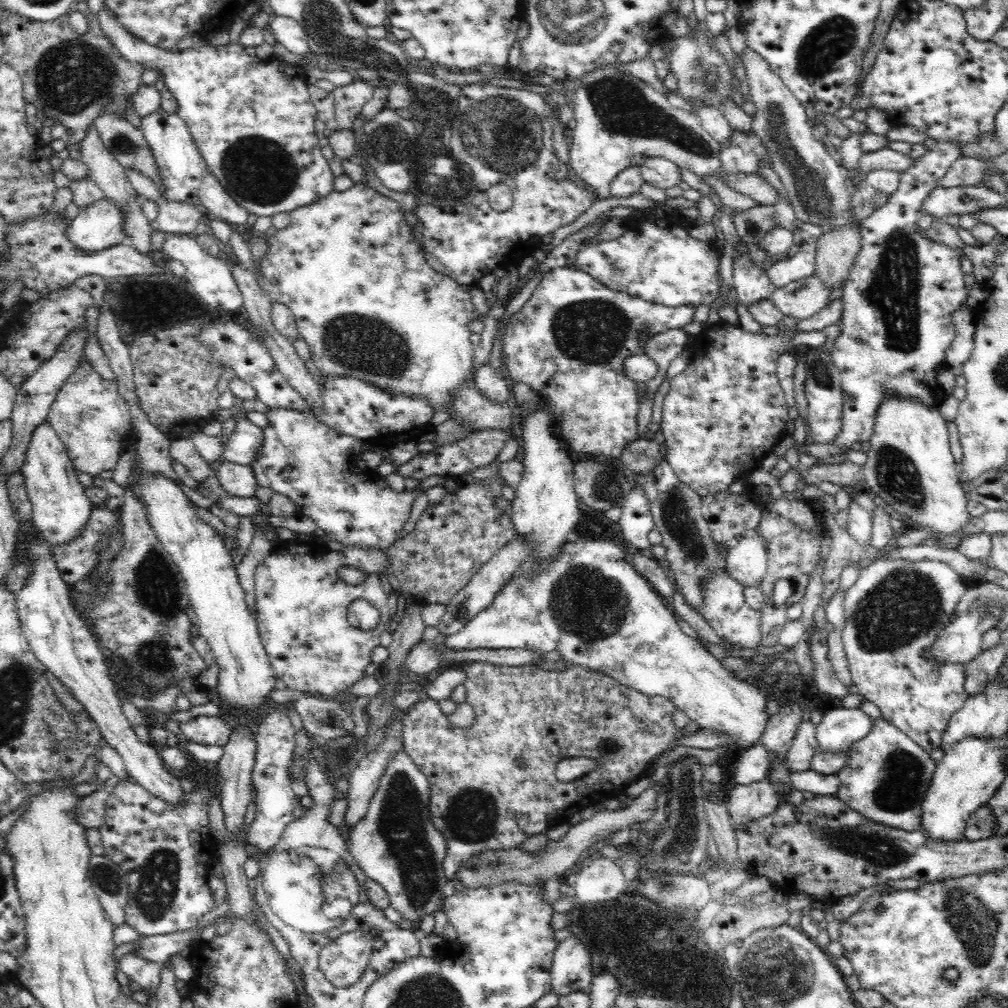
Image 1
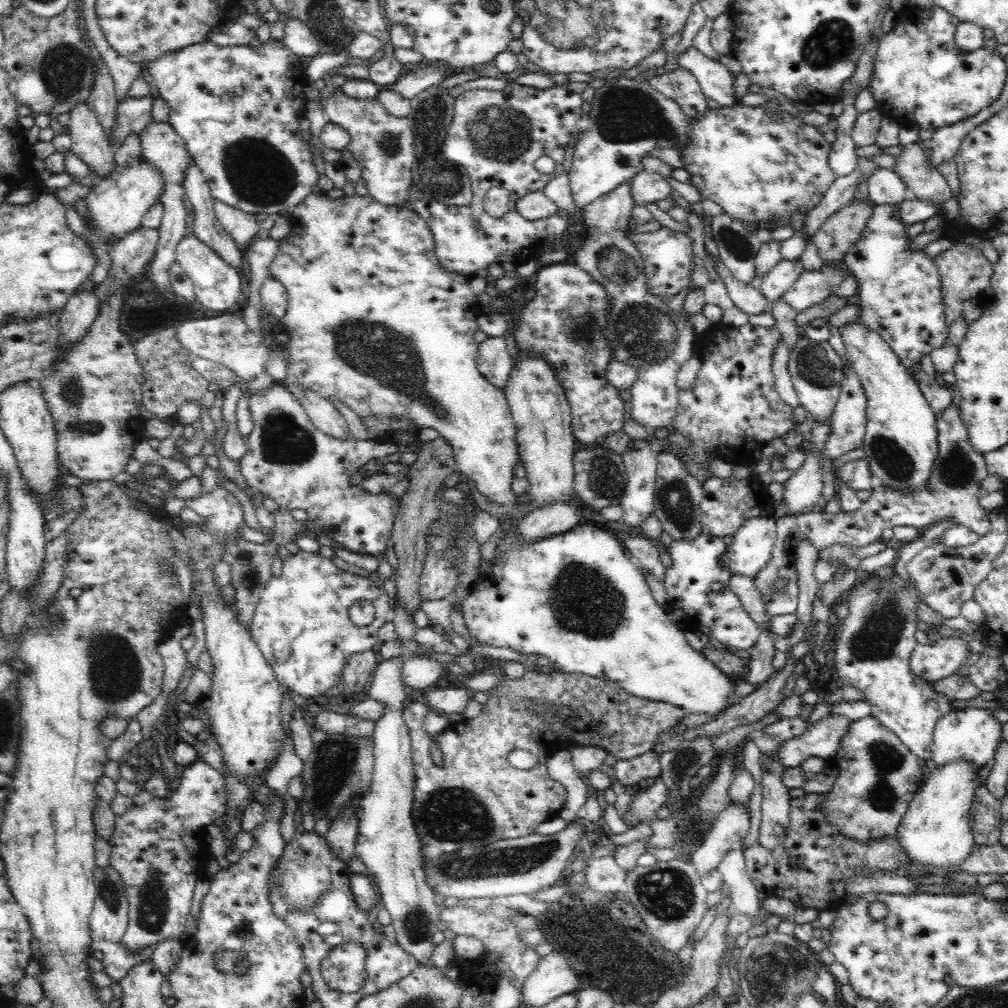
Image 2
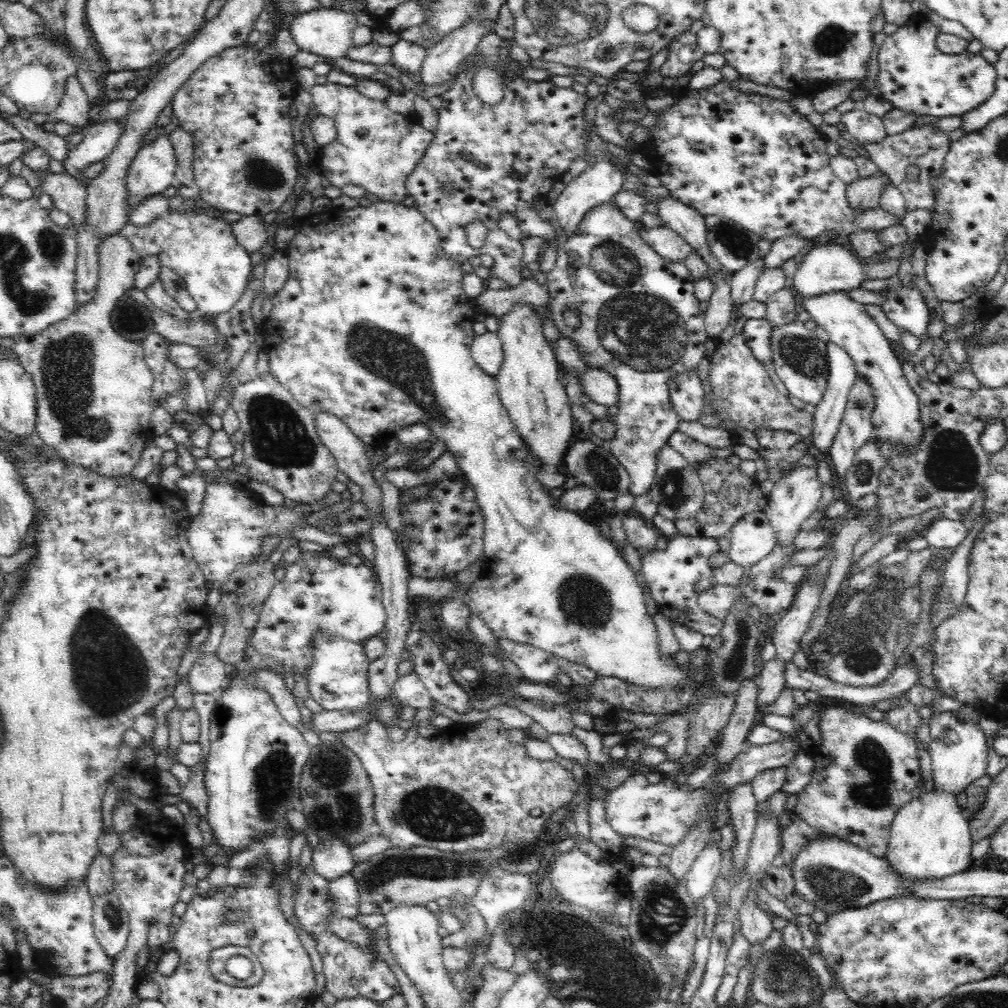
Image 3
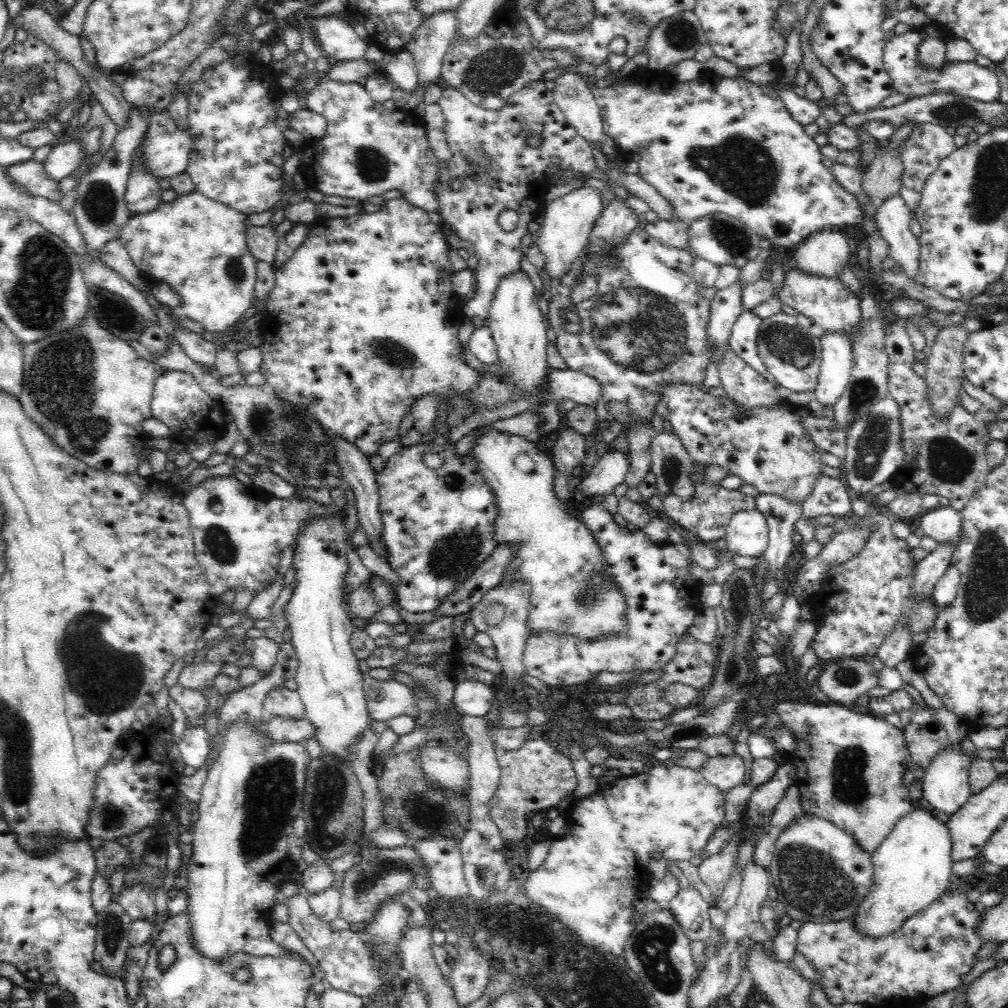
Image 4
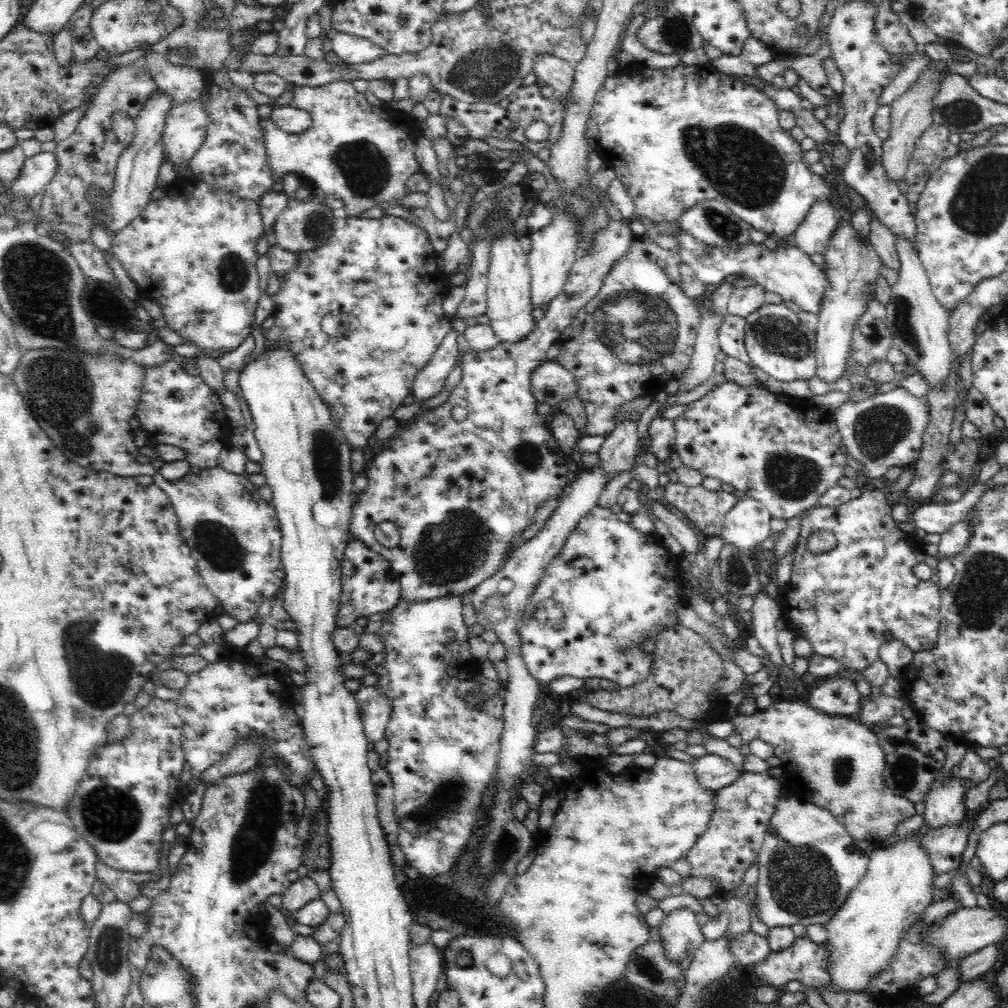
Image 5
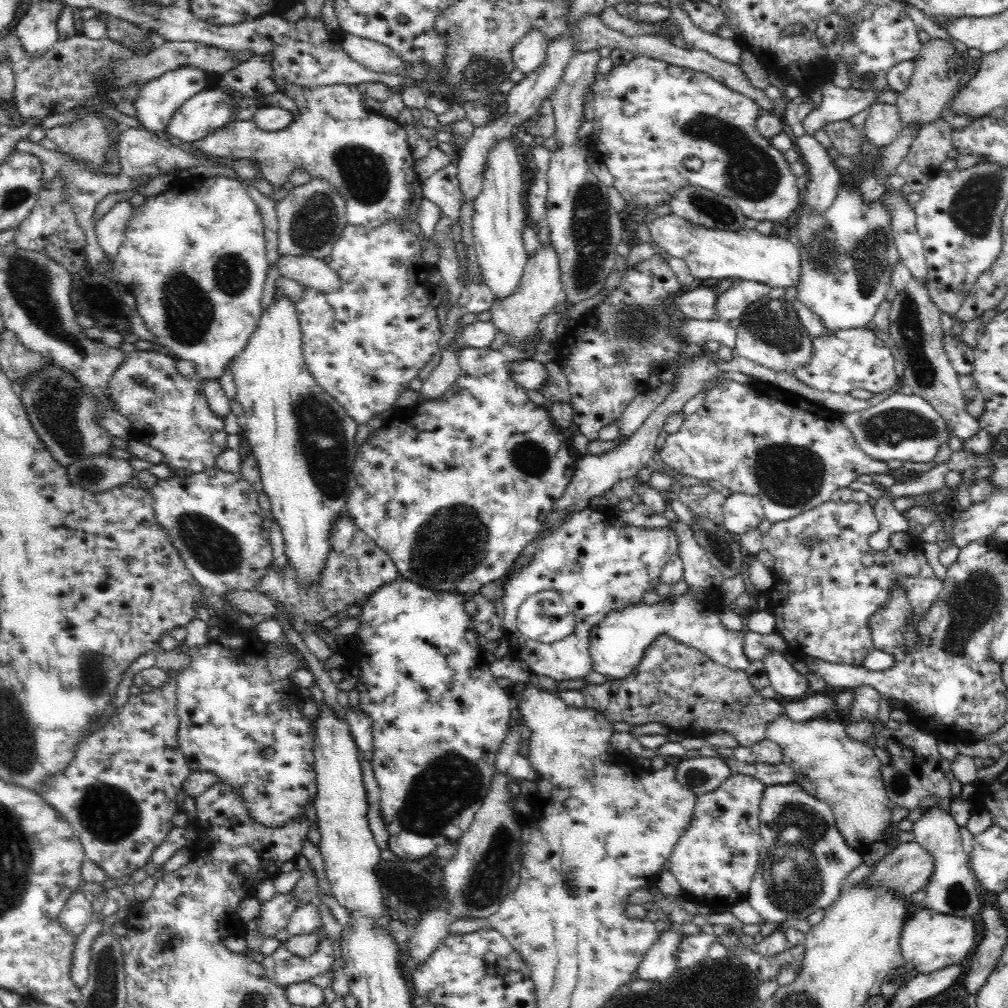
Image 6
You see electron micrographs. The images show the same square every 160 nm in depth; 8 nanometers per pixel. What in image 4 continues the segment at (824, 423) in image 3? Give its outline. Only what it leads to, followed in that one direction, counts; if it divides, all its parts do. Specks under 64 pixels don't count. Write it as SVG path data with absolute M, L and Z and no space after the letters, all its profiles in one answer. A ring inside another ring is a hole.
M828 330L819 339L821 366L815 398L824 406L832 406L849 382L853 366L852 343L843 330Z

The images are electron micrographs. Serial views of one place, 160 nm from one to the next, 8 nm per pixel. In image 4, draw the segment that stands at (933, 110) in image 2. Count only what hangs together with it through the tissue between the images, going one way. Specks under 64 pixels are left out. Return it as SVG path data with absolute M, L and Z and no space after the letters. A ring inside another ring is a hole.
M925 28L911 29L904 34L888 36L883 50L883 63L892 79L896 93L902 93L902 95L914 99L946 90L946 93L954 91L962 97L976 98L980 102L1000 101L999 80L989 67L979 66L972 61L948 63L947 67L939 69L920 69L916 63L916 50L918 50L918 44L926 37Z

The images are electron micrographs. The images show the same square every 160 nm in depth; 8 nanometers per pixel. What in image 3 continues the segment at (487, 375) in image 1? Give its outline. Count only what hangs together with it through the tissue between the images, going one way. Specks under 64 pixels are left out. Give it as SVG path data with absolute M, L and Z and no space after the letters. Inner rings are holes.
M495 332L475 335L470 346L471 356L487 375L495 377L504 361L502 343Z

